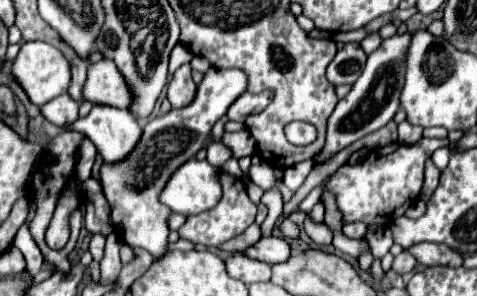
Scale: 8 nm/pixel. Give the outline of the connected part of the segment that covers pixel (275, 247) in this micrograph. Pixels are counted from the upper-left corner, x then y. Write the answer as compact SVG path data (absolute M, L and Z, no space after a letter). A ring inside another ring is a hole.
M260 238L254 246L244 250L246 256L266 262L266 264L278 264L278 262L286 262L286 258L290 258L290 244L284 238Z

